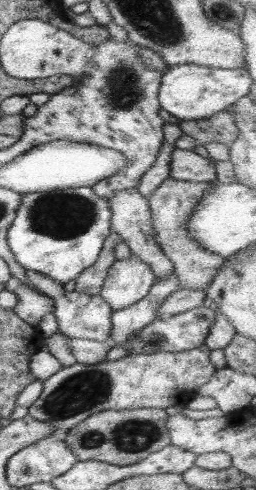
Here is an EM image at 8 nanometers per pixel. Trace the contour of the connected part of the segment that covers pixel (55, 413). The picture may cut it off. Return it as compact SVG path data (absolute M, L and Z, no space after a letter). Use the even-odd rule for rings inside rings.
M206 345L182 352L132 353L116 361L105 361L95 365L76 363L60 369L44 381L43 390L38 399L30 406L29 414L38 421L51 423L55 429L68 431L93 413L104 410L124 410L138 408L158 408L165 410L171 405L186 405L202 385L205 385L215 373L210 362Z

